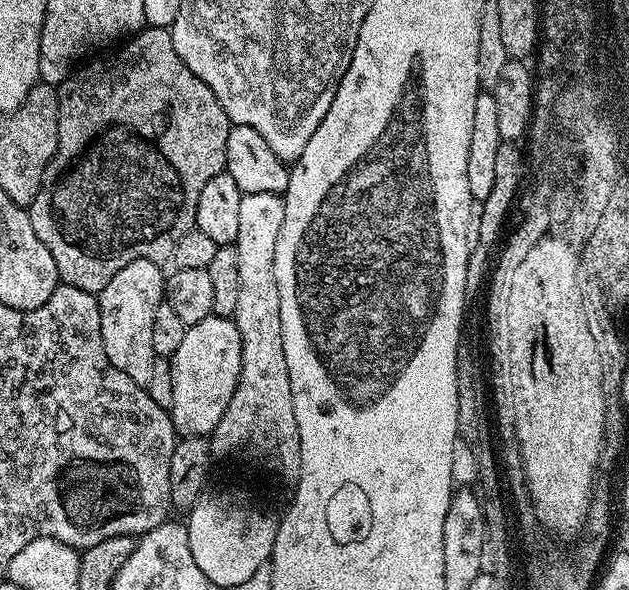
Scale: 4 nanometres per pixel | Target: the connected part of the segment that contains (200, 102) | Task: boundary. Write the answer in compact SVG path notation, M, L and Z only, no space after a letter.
M145 25L143 30L131 35L123 45L116 49L108 52L113 52L113 54L108 54L105 58L96 58L93 62L85 61L79 68L73 69L72 73L60 83L56 92L58 96L58 148L42 176L42 184L31 206L27 207L30 224L34 224L34 232L38 232L38 240L42 240L46 248L50 248L50 256L54 256L54 264L58 264L58 276L61 283L74 288L82 288L82 292L95 295L99 295L100 290L106 288L106 284L110 284L114 272L126 268L130 260L150 260L164 264L171 259L174 244L178 244L178 239L186 236L186 232L196 225L198 196L202 196L202 188L206 188L206 183L214 180L214 176L225 173L226 136L230 136L233 127L222 104L218 104L214 92L210 92L210 88L206 88L206 84L202 84L202 80L198 80L198 76L194 76L194 72L186 68L182 56L178 56L169 27Z

